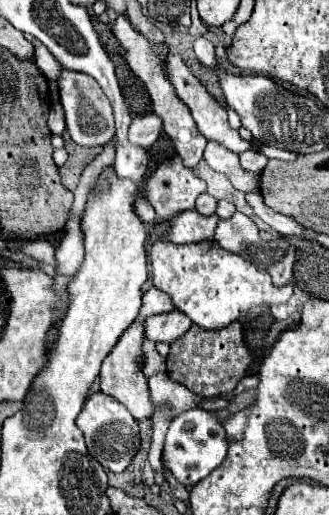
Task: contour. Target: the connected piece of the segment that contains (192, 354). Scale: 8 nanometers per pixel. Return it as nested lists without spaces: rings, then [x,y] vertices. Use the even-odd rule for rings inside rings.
[[[234,322],[222,330],[202,330],[200,326],[192,326],[182,338],[178,338],[170,346],[170,354],[166,358],[168,376],[174,382],[180,382],[188,390],[200,396],[224,396],[234,390],[236,384],[246,376],[248,366],[252,364],[252,356],[242,338],[240,322]]]

